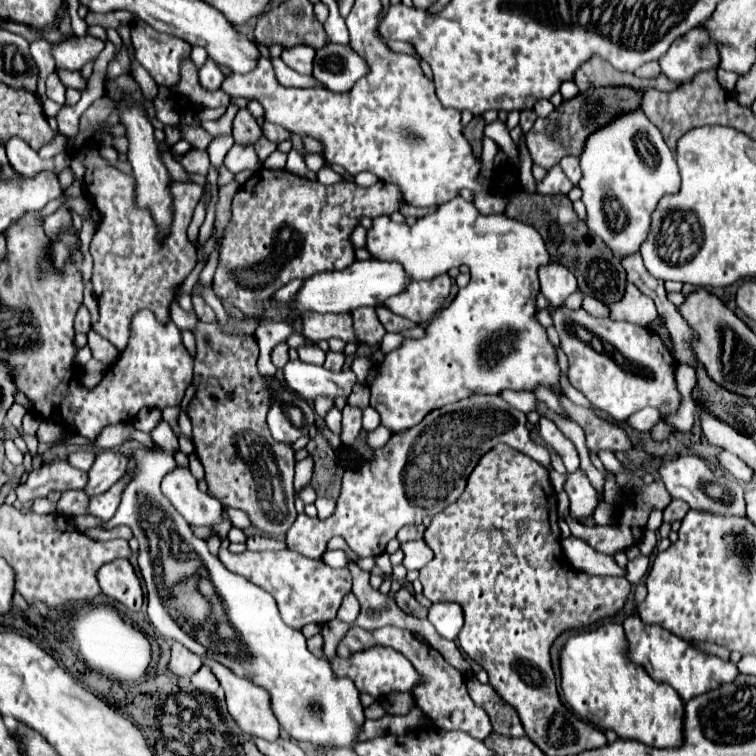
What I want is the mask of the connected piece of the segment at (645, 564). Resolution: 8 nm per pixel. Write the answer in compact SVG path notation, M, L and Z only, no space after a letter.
M640 556L636 560L629 560L626 566L626 579L632 584L638 584L647 574L650 560L647 556Z

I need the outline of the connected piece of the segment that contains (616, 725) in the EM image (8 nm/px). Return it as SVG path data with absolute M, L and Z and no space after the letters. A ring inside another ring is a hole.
M604 622L602 626L594 628L594 630L588 630L588 632L582 632L582 634L576 634L572 636L564 650L560 652L560 674L562 674L562 692L564 692L564 700L568 704L568 708L580 716L582 720L588 720L592 724L596 724L598 728L602 730L614 730L620 738L628 738L628 740L638 740L642 744L648 744L648 746L656 746L656 748L678 748L684 744L684 702L680 698L680 694L670 686L670 684L658 684L654 682L648 674L644 674L644 668L640 666L634 666L626 656L624 656L624 648L626 648L626 638L624 638L624 630L622 630L622 624L620 622Z

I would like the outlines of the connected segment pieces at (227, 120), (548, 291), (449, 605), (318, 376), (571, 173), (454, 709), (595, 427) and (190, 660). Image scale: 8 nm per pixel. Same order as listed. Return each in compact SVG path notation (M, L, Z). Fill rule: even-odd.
M230 104L228 110L226 110L226 114L224 114L220 120L216 120L216 122L202 122L202 128L206 128L212 136L230 134L230 130L232 130L232 120L234 120L234 116L236 116L238 110L240 110L240 108L238 108L236 104Z
M550 262L538 270L540 292L552 306L564 304L564 300L578 288L572 272L560 262Z
M434 602L428 610L428 620L434 624L440 636L456 640L464 624L464 612L456 602Z
M288 362L284 366L284 380L288 388L292 388L304 400L314 400L318 396L350 396L356 384L356 376L352 370L330 372L322 366L306 364L306 362Z
M564 156L560 160L560 168L570 178L572 184L578 184L580 182L580 176L582 174L580 174L580 164L578 164L578 158L576 156Z
M354 626L354 628L350 628L346 632L346 636L338 644L336 652L340 656L350 656L352 652L364 650L364 648L368 648L372 644L384 644L384 646L396 648L398 652L408 656L408 660L412 660L414 668L420 670L420 674L424 676L424 684L414 688L412 694L414 694L416 706L426 716L430 716L430 720L434 722L436 728L440 728L440 730L462 730L462 732L466 732L466 734L470 734L472 738L478 738L478 740L486 740L492 734L492 724L490 724L488 714L484 712L484 708L476 706L472 702L472 698L468 696L468 692L466 692L464 674L458 672L456 668L452 668L438 650L434 650L430 644L418 640L410 630L402 630L402 628L396 628L396 626L384 626L380 630L368 632L364 628Z
M556 394L560 400L560 406L566 412L568 420L574 420L576 424L582 426L584 434L586 434L586 446L590 452L600 452L600 450L610 450L610 452L618 452L618 450L628 450L632 448L630 438L626 434L626 430L622 426L616 426L608 420L598 418L594 412L590 412L588 408L576 406L572 404L564 394Z
M174 642L172 644L172 656L170 656L170 664L168 668L178 674L178 676L184 676L184 674L194 674L198 668L202 666L202 658L198 654L194 654L192 650L188 650L184 644L180 642Z

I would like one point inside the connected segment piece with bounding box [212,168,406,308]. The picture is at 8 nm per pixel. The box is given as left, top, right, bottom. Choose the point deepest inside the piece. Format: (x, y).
(283, 226)

